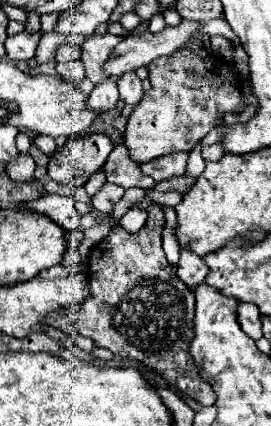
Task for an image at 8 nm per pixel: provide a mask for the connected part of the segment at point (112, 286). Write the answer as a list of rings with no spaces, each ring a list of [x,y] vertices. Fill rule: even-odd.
[[[148,206],[148,220],[142,230],[130,234],[120,226],[112,228],[108,238],[98,242],[88,258],[86,276],[90,284],[90,294],[82,304],[68,306],[62,312],[46,314],[44,324],[60,328],[64,332],[78,332],[86,338],[92,338],[94,346],[106,348],[112,354],[130,356],[144,362],[150,370],[162,376],[170,386],[180,390],[184,396],[196,400],[202,406],[212,406],[216,402],[212,388],[206,380],[200,378],[192,356],[188,354],[188,342],[192,340],[192,320],[194,320],[194,294],[176,278],[176,268],[168,264],[162,250],[162,230],[164,230],[164,212],[160,206]]]

